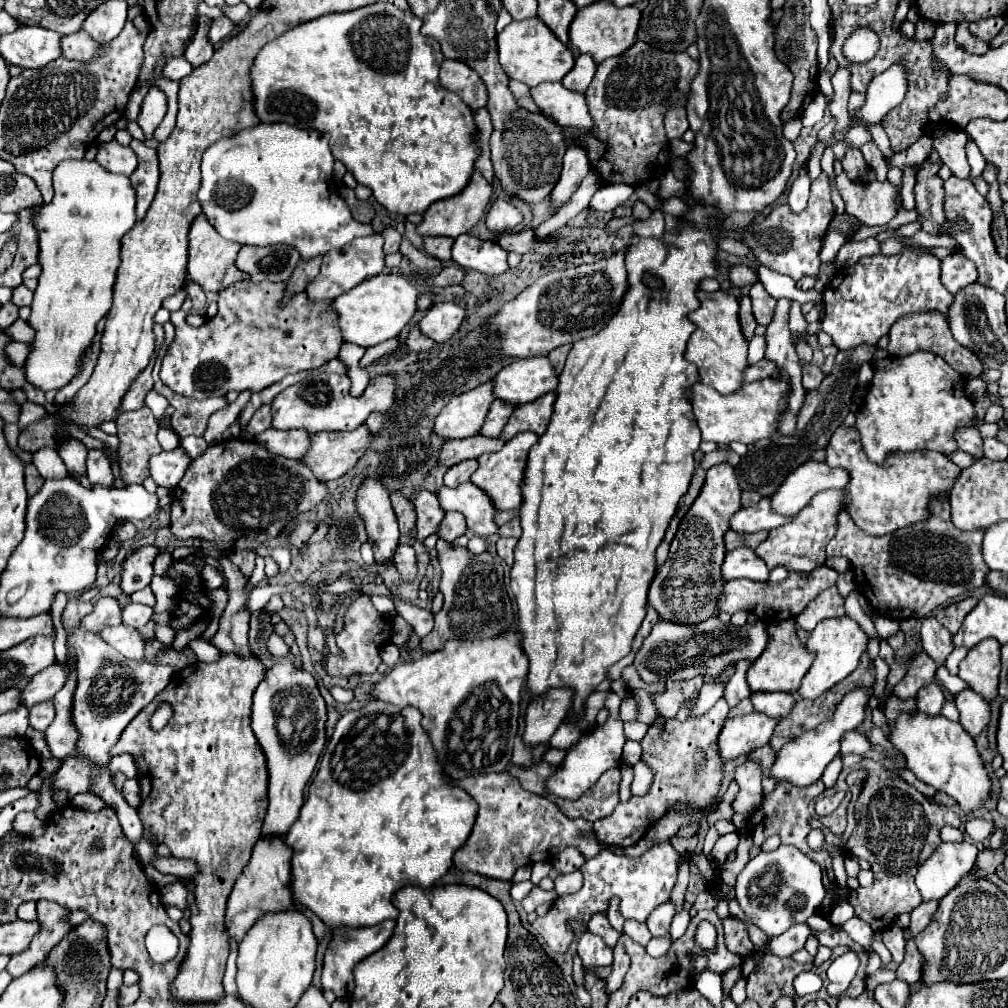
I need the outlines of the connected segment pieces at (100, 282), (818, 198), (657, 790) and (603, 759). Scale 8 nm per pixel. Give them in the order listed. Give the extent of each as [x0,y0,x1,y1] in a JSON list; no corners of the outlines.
[[26,160,136,392],[742,172,834,280],[594,698,728,846],[546,692,626,800]]

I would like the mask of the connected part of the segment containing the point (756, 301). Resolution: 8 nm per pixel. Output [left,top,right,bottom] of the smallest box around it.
[750,282,776,326]

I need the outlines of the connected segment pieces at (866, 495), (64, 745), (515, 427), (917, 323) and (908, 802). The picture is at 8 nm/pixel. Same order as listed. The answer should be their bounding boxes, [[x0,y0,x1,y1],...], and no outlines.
[[826,428,960,536],[46,674,78,758],[500,392,556,440],[888,312,982,378],[848,760,960,932]]

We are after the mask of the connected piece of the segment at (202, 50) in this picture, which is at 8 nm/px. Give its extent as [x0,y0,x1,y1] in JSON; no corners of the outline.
[184,16,214,66]

